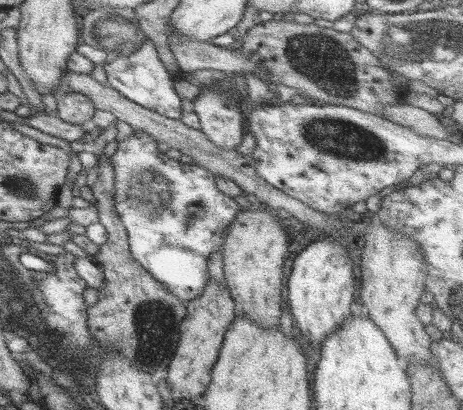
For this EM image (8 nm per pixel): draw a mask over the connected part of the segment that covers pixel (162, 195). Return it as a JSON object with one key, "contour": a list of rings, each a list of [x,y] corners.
{"contour":[[[134,129],[127,140],[118,142],[118,148],[109,161],[115,175],[115,212],[128,234],[132,257],[184,304],[197,298],[210,281],[207,269],[209,256],[222,248],[225,231],[237,219],[242,207],[217,188],[216,176],[199,166],[190,168],[166,157],[159,151],[157,141],[147,132]]]}

